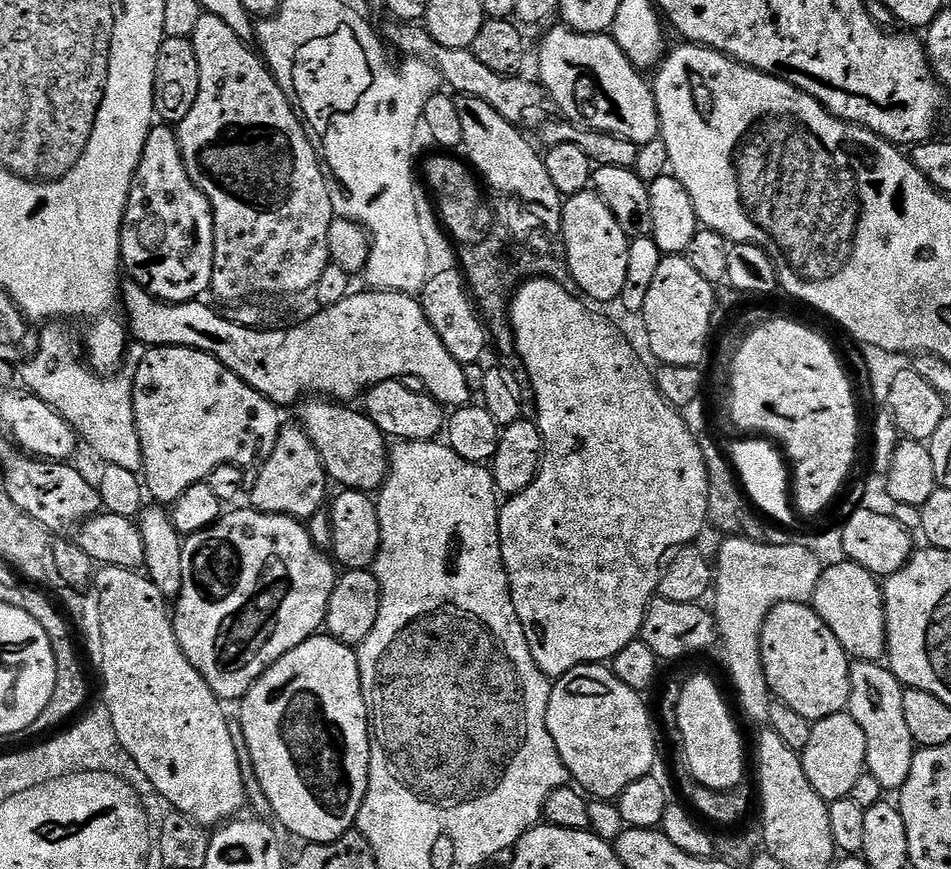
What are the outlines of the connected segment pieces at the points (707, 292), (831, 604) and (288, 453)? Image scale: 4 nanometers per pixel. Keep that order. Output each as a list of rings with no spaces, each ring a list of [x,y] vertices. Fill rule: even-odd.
[[[687,255],[666,256],[658,265],[654,282],[646,294],[643,310],[647,333],[650,338],[648,352],[657,356],[660,364],[696,366],[708,348],[708,335],[712,332],[715,308],[715,287],[694,266]]]
[[[851,562],[844,564],[832,564],[823,569],[818,578],[818,590],[814,590],[814,598],[810,602],[811,607],[826,622],[826,626],[838,638],[838,642],[844,647],[853,661],[870,660],[879,661],[888,651],[888,635],[886,634],[886,614],[884,613],[884,594],[882,584],[877,577],[868,573],[865,568]]]
[[[285,423],[281,427],[278,442],[274,442],[274,450],[270,450],[270,454],[262,461],[259,468],[260,473],[257,474],[256,481],[253,484],[251,481],[250,484],[250,492],[252,488],[250,504],[257,512],[269,512],[275,516],[293,516],[298,521],[307,522],[315,512],[319,512],[325,507],[326,501],[329,499],[328,487],[330,487],[330,481],[328,471],[324,468],[322,458],[314,446],[310,434],[299,423]]]

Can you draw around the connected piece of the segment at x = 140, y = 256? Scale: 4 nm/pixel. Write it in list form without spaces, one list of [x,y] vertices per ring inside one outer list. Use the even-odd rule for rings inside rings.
[[[168,126],[152,127],[132,179],[122,222],[120,259],[127,275],[150,295],[167,303],[186,304],[190,300],[200,300],[203,292],[207,293],[212,287],[215,249],[212,207],[202,190],[190,182],[190,174],[186,174],[179,135]]]

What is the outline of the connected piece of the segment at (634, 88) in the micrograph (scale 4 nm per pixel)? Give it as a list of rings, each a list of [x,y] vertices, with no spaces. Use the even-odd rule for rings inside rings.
[[[559,27],[549,30],[540,48],[538,75],[551,103],[560,107],[559,115],[573,125],[621,136],[639,146],[655,141],[660,134],[658,106],[651,83],[640,77],[641,69],[630,62],[611,35]]]

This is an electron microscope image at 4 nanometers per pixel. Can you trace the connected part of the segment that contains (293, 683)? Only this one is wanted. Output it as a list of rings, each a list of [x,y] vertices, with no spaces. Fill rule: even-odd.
[[[327,634],[314,635],[306,642],[302,642],[302,646],[290,650],[290,654],[286,654],[274,666],[267,668],[256,679],[252,689],[244,695],[244,699],[239,701],[238,708],[240,708],[240,728],[238,724],[238,732],[242,737],[247,759],[248,756],[252,759],[252,772],[256,775],[257,782],[260,783],[261,794],[268,799],[273,814],[280,819],[281,825],[279,824],[279,827],[281,829],[284,827],[286,831],[301,836],[304,842],[308,844],[333,844],[347,832],[353,831],[360,813],[360,807],[366,798],[370,750],[372,749],[368,727],[368,703],[364,700],[364,687],[360,684],[360,661],[357,653],[349,645],[338,642],[332,636]]]

